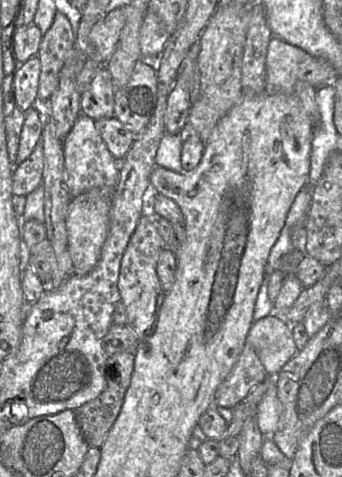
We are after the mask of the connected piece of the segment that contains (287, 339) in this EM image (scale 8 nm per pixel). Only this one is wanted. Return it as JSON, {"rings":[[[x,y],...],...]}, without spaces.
{"rings":[[[276,315],[254,321],[246,343],[253,346],[268,376],[278,375],[298,352],[291,325]]]}

